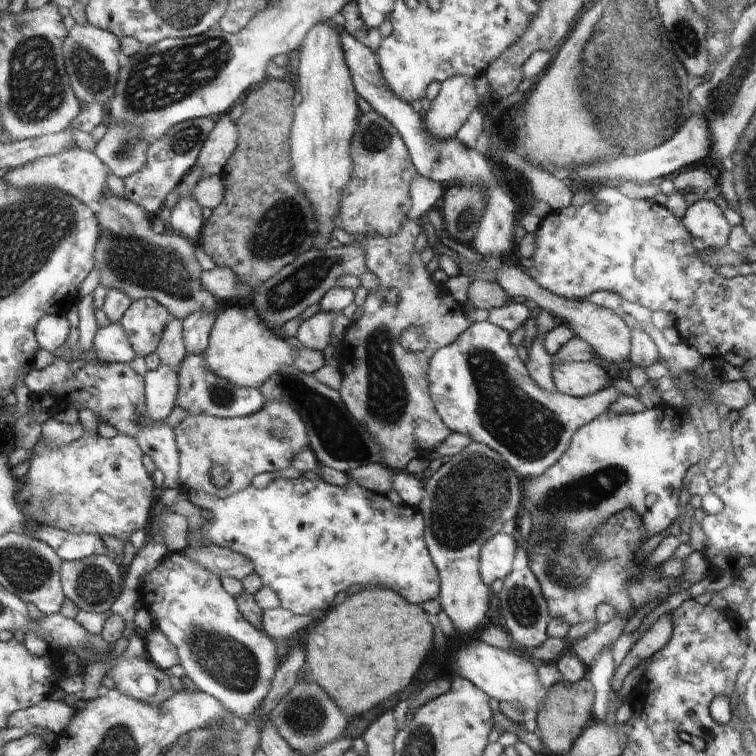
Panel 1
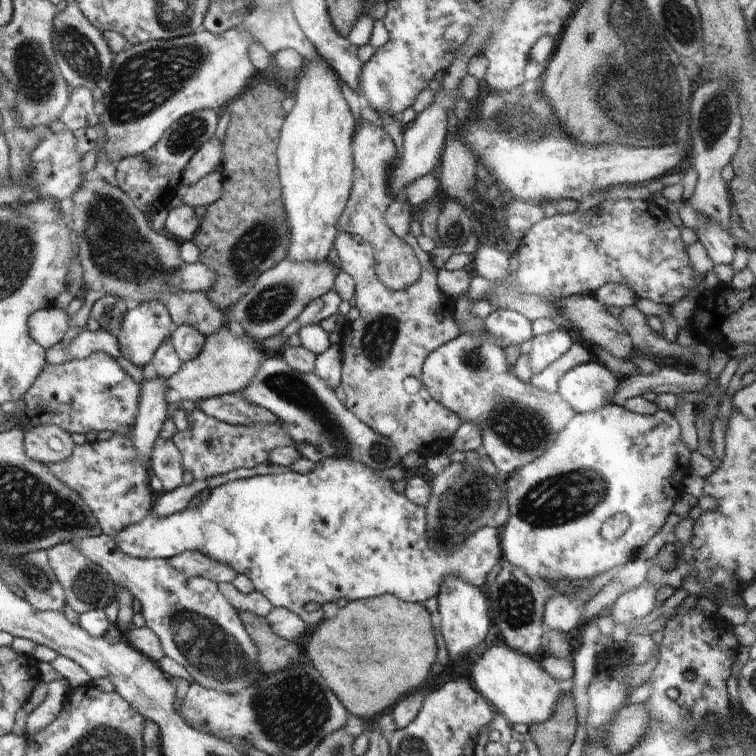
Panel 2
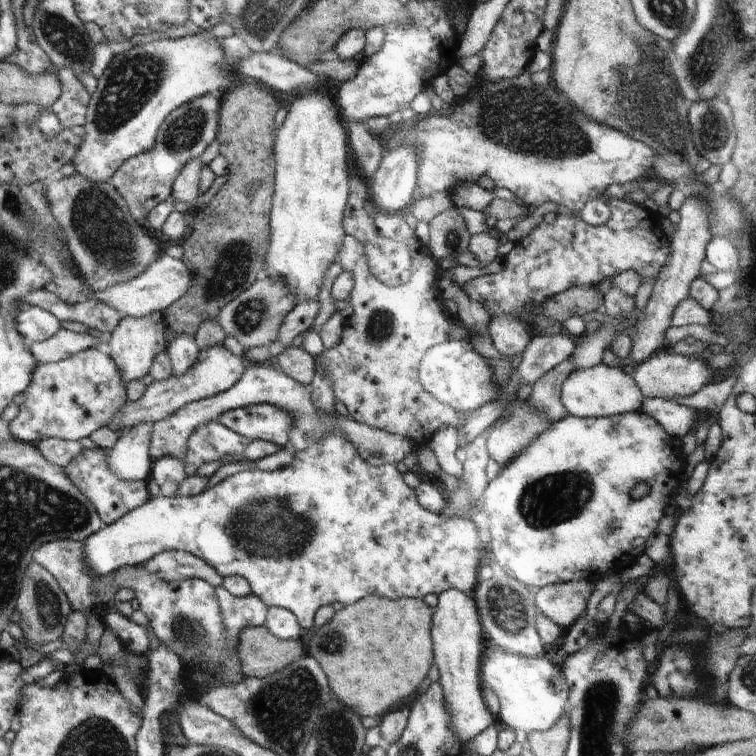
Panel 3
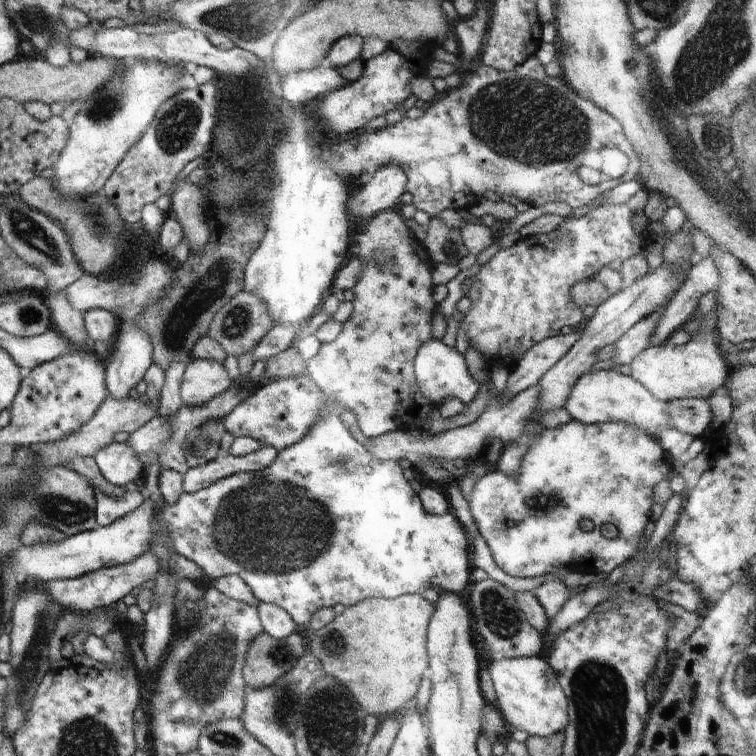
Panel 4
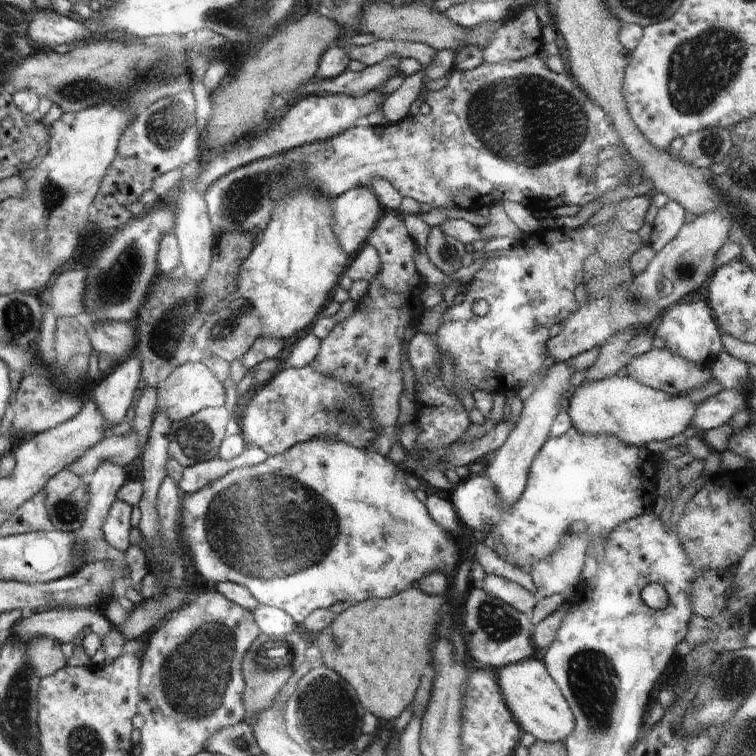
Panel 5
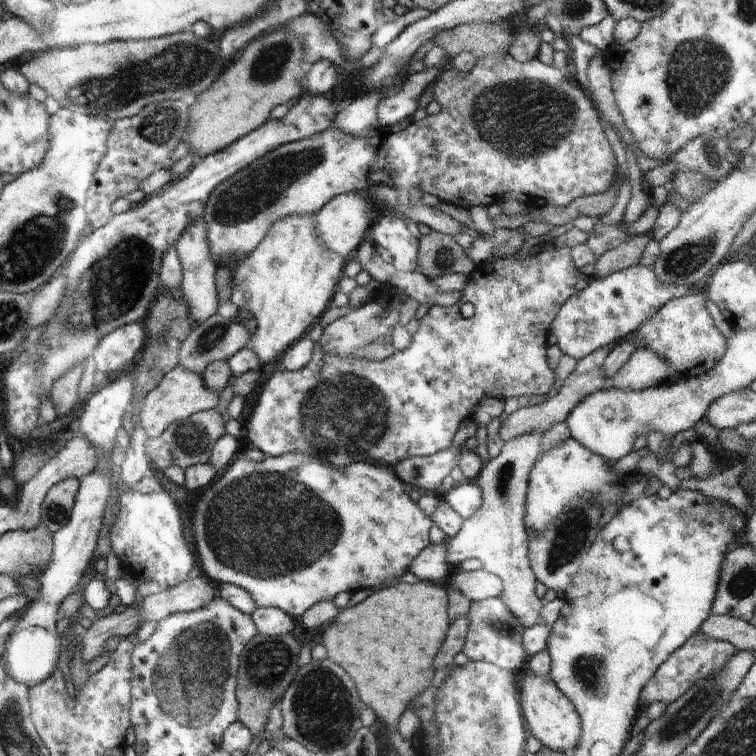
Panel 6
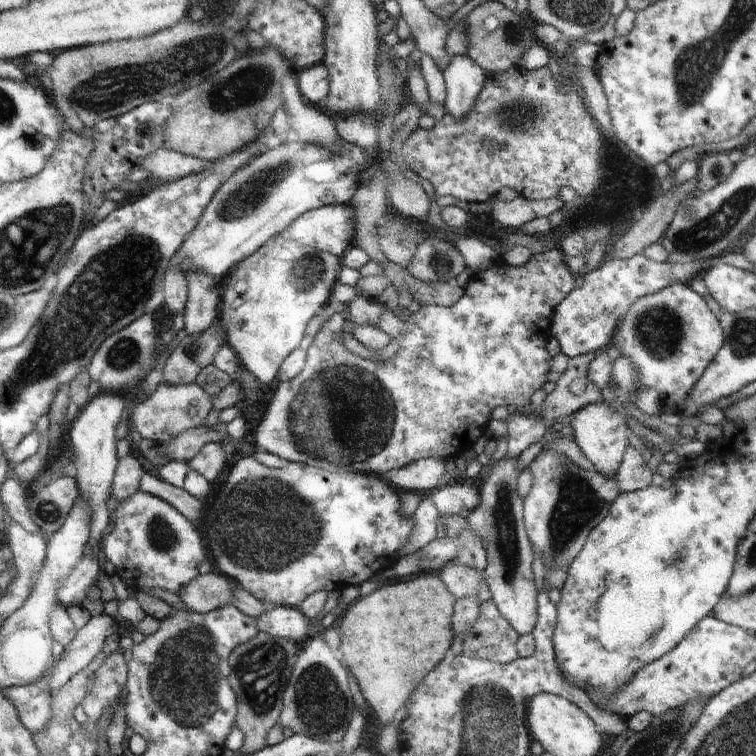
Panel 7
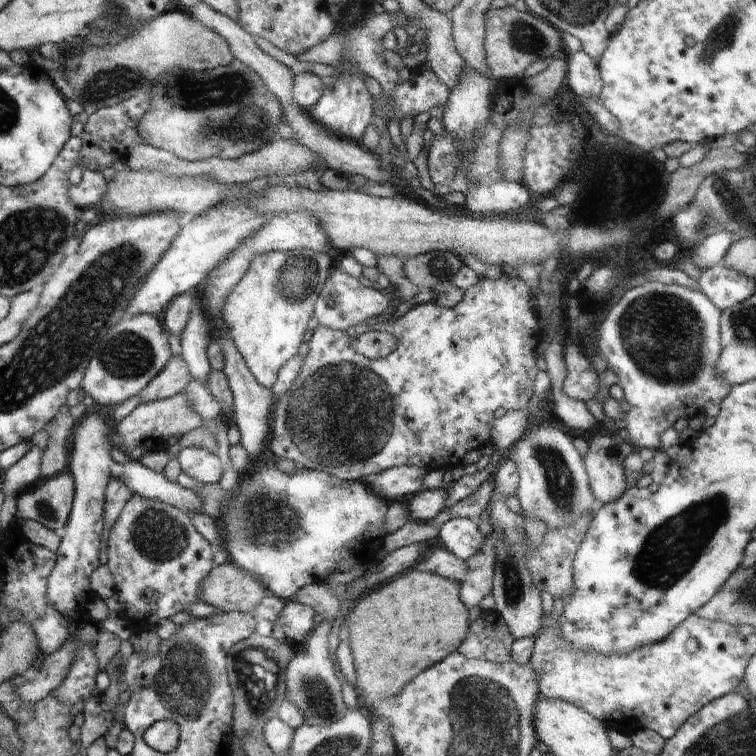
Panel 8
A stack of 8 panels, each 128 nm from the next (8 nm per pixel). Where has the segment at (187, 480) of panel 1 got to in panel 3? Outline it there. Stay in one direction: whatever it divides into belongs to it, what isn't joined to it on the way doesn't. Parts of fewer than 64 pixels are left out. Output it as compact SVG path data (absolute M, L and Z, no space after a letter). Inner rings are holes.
M218 421L208 422L190 432L186 442L185 462L200 468L202 464L218 461L225 455L232 456L231 463L240 462L246 458L244 452L250 442L252 439L240 436Z

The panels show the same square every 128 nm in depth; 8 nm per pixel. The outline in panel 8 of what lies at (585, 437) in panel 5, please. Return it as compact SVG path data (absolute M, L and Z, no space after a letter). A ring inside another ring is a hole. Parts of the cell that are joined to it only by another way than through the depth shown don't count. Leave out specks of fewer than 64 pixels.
M444 487L438 489L423 488L417 495L406 499L410 517L417 523L434 518L445 510L448 492L449 490Z

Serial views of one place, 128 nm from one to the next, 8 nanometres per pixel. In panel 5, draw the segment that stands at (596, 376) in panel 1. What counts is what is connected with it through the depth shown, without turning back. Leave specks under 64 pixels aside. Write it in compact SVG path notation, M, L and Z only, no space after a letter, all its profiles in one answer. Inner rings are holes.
M630 377L600 378L594 382L583 382L574 388L566 404L571 424L586 434L606 434L616 436L626 446L644 446L651 440L672 440L690 425L690 418L696 412L696 404L702 398L708 398L722 391L717 380L702 386L702 390L690 390L686 394L670 396L661 390L640 384Z

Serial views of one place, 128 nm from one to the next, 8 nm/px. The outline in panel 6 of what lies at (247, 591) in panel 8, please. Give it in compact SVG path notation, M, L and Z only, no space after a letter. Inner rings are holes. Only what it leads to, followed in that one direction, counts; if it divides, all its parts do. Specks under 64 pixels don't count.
M204 574L192 581L184 580L176 586L164 587L163 589L159 593L144 598L141 605L122 607L119 611L94 621L90 628L84 630L84 633L79 637L79 641L82 644L84 662L90 663L96 656L105 653L106 640L108 638L112 637L115 640L119 640L125 636L131 637L138 630L141 622L158 622L166 615L172 613L195 611L200 607L204 607L212 598L219 594L218 585Z

